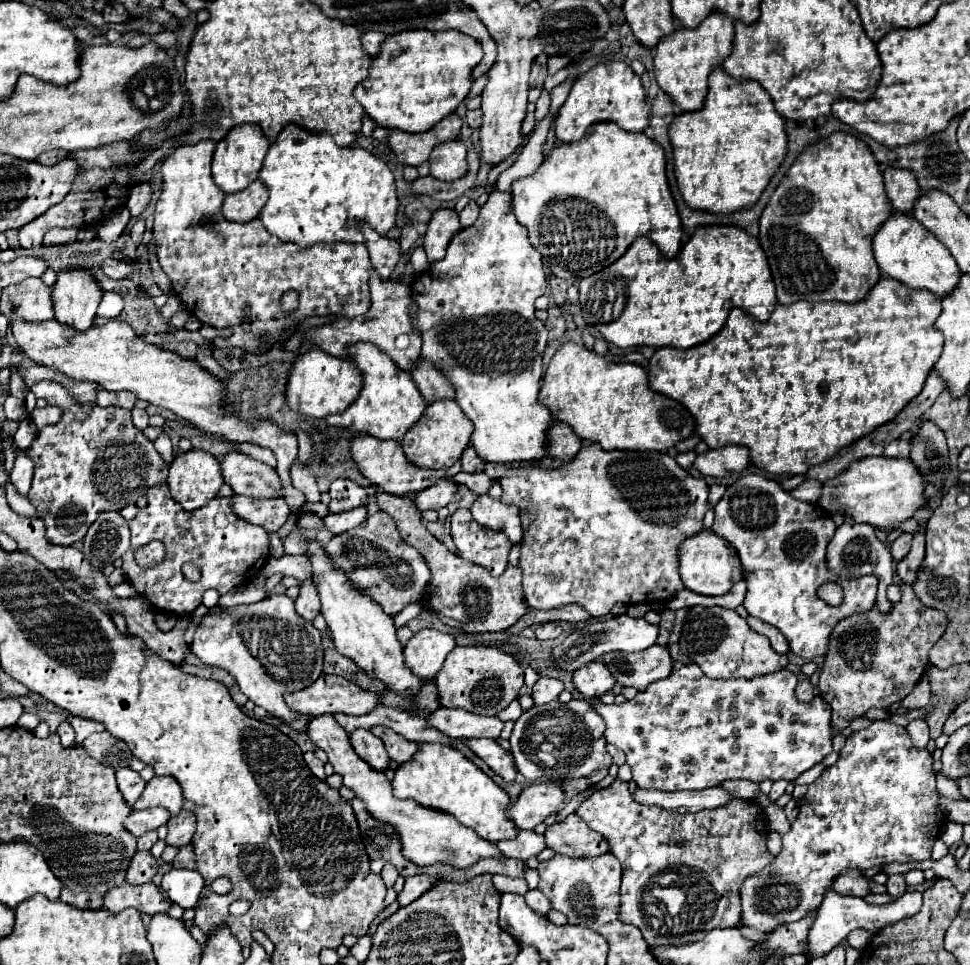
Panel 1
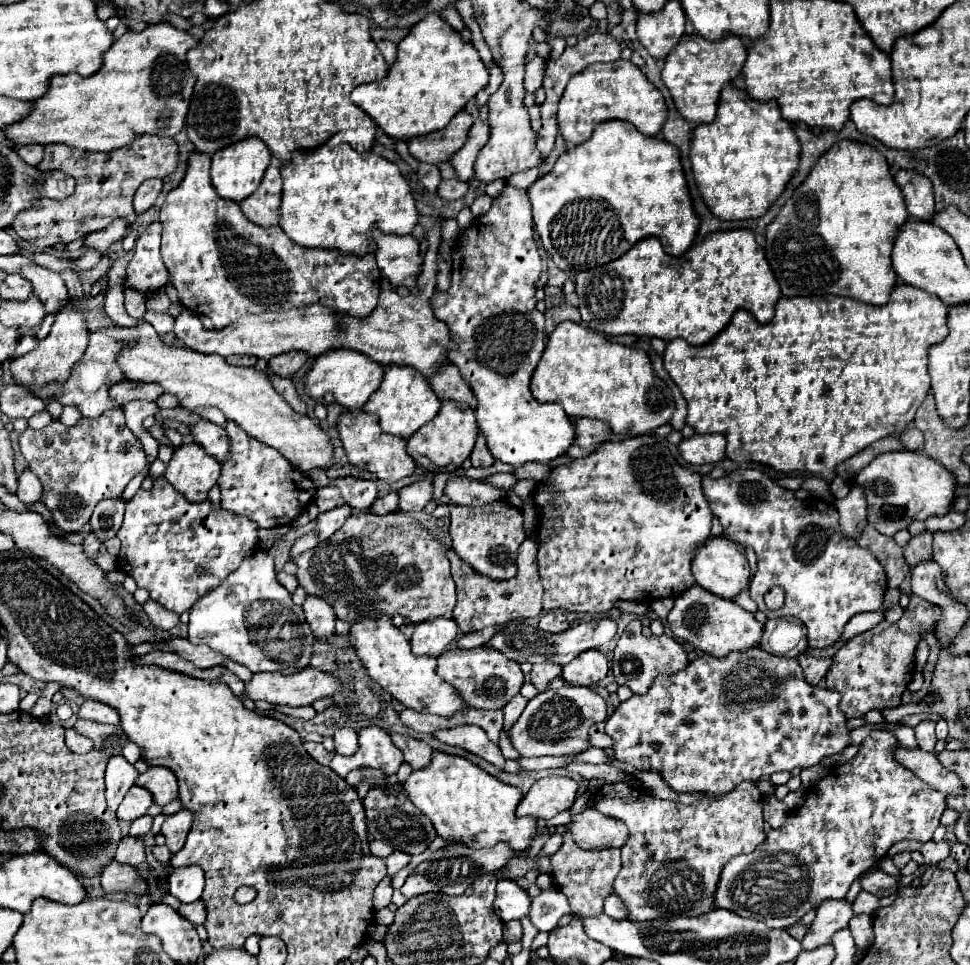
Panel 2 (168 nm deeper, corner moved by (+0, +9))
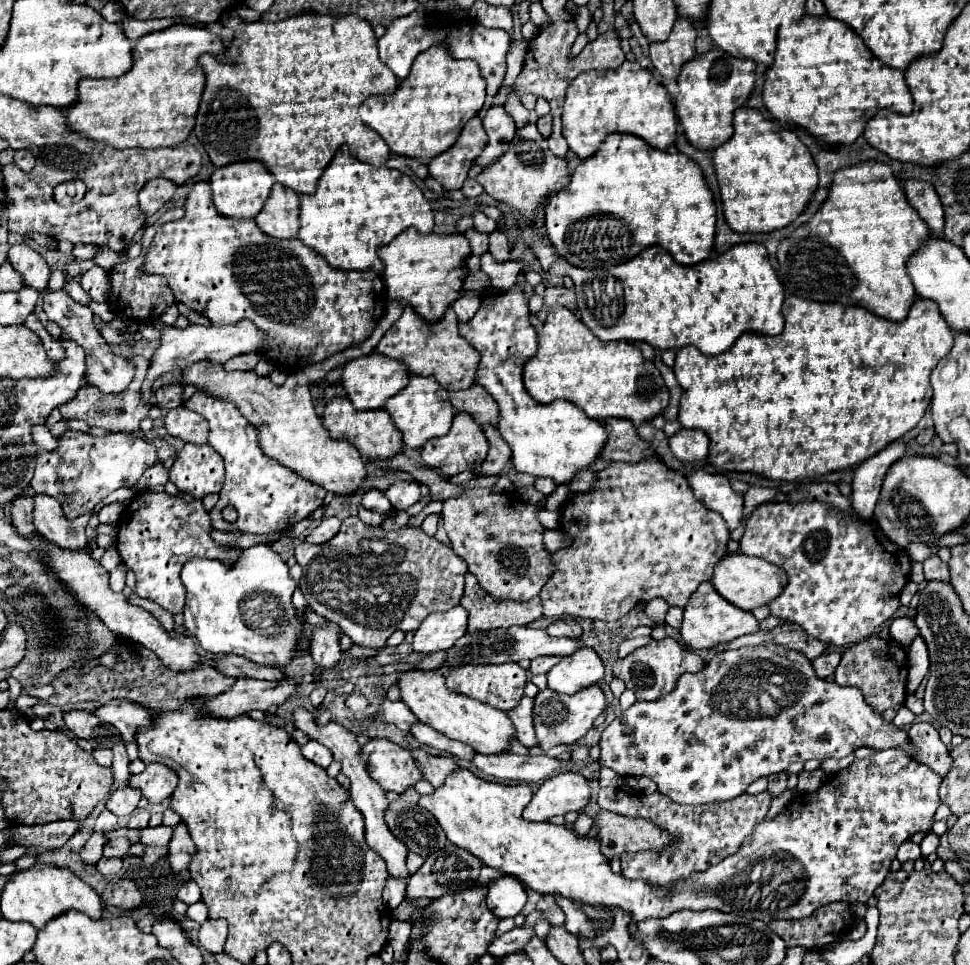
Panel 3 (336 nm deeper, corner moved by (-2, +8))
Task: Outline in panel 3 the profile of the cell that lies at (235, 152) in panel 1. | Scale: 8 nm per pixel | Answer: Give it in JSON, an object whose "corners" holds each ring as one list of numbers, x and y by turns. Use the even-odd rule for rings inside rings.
{"corners":[[245,161,245,163,231,163,227,167,215,169,209,183,213,189,213,201,219,215,231,219,255,219,263,209,271,193,271,187,275,185,275,177,265,169,265,165,255,161]]}

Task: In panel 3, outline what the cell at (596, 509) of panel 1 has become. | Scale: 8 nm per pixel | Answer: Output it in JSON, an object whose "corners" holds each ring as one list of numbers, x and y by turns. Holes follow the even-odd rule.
{"corners":[[655,457,643,459,641,463,611,463,607,469,603,469,599,473,595,491,577,493,573,499,569,499,561,507,561,529,569,537,573,537,573,545,553,553,553,561,555,561,557,569,555,569,553,577,547,581,547,585,539,593,541,603,543,603,543,617,551,617,551,619,555,619,559,615,577,615,577,617,589,617,589,619,601,619,601,621,617,621,623,615,627,615,633,607,637,607,639,603,645,603,645,601,655,599,655,597,665,599,669,605,685,607,689,597,691,597,691,593,699,587,699,583,711,581,711,573,713,573,715,565,719,563,719,559,723,559,727,555,727,543,731,539,731,533,729,533,723,517,719,517,719,513,707,509,701,501,695,499,687,479,679,471,667,469,667,465,661,459,655,459]]}

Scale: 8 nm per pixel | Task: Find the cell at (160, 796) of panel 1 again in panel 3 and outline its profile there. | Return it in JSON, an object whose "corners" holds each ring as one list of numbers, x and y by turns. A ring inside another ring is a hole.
{"corners":[[151,763,145,767,143,773,131,775,129,785,139,789,143,793,143,797,149,799,149,803,161,803,161,801,169,799,171,793,175,791,177,773,173,769,169,769,167,765]]}

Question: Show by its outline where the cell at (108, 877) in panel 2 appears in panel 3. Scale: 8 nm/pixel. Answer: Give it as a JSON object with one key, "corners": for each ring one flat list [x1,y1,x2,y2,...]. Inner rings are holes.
{"corners":[[101,857,95,867,97,867,97,871,99,871,101,875,113,877,113,875,117,875,117,873,121,871,121,863,123,863,121,859,105,859,105,857]]}

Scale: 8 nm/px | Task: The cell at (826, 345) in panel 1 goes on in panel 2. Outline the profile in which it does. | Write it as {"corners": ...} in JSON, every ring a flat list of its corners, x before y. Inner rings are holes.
{"corners":[[897,284,897,286,893,288,891,296,889,296,889,302,883,304,883,306,873,306,873,304,865,304,865,302,859,302,859,300,853,300,853,298,839,298,839,296,797,296,797,298,785,298,785,296,783,296,783,298,779,298,779,302,775,304,775,316,773,316,773,320,771,320,769,324,759,324,759,322,753,318,751,312,747,312,747,310,737,310,737,312,733,314,731,322,727,324,727,328,721,330,719,336,713,338,713,340,707,342,707,344,691,346,691,344,687,344,685,340,671,340,671,342,667,342,667,348,665,348,665,352,663,352,663,368,667,370,667,374,671,376,671,380,679,386,683,398,687,400,687,424,689,424,697,434,715,434,715,432,717,432,717,434,727,436,727,458,729,458,729,460,739,462,739,464,741,464,741,462,759,462,759,464,767,464,767,466,771,466,771,468,775,468,775,470,779,470,779,472,811,472,811,474,821,476,823,480,831,482,831,480,837,476,837,466,839,466,843,460,855,456,857,452,865,450,867,446,871,446,873,442,885,438,885,436,891,434,891,432,903,432,903,430,907,428,907,424,913,422,917,408,921,406,921,402,925,400,925,396,927,396,927,392,929,392,929,380,931,380,931,378,929,378,929,368,927,368,927,348,929,348,931,344,941,342,941,340,947,336,945,318,947,318,947,306,941,304,941,300,939,300,937,296,927,294,927,292,923,292,923,290,919,290,919,288,913,288,913,286,907,286,907,284]]}

